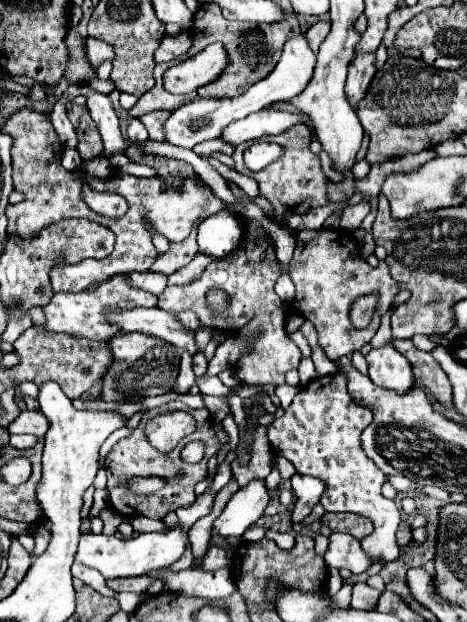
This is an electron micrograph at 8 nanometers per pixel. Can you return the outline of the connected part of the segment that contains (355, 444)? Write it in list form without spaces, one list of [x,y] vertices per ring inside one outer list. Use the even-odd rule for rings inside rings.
[[[333,373],[317,377],[315,381],[305,385],[295,395],[293,403],[285,409],[285,413],[281,417],[275,417],[269,425],[273,453],[289,459],[295,465],[297,473],[313,475],[327,483],[327,493],[323,493],[321,497],[321,505],[325,507],[325,511],[359,513],[373,521],[373,535],[365,537],[361,543],[351,535],[331,533],[329,537],[329,547],[325,553],[327,567],[347,567],[355,575],[365,573],[373,565],[371,557],[391,561],[399,555],[399,547],[395,545],[395,531],[401,523],[399,507],[395,501],[389,501],[381,495],[385,475],[369,457],[365,457],[359,445],[363,429],[371,425],[371,421],[371,409],[357,405],[349,395],[347,377],[343,373]],[[361,545],[371,557],[361,549]]]

